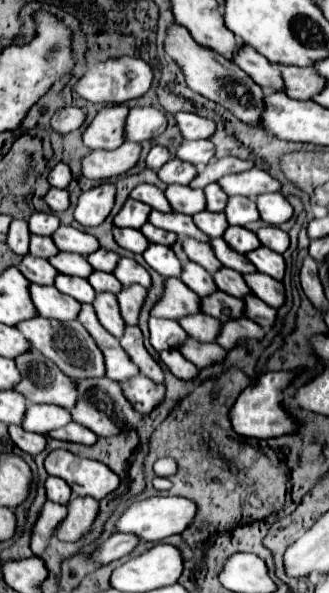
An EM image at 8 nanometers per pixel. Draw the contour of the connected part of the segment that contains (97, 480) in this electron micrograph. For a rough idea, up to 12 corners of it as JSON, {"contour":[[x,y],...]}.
{"contour":[[66,449],[44,465],[76,497],[102,501],[120,485],[106,465]]}

